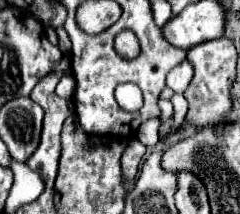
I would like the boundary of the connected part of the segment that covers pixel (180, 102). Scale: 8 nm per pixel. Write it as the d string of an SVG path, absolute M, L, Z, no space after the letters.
M175 93L170 101L174 108L174 126L173 128L179 128L183 125L183 120L188 110L188 102L182 94Z

